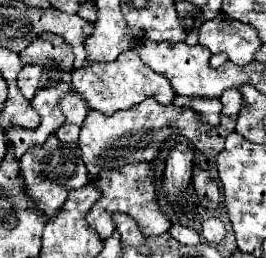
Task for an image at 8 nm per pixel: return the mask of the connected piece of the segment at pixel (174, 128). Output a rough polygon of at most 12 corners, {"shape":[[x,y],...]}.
{"shape":[[221,95],[219,127],[145,99],[89,111],[79,149],[87,173],[153,161],[171,137],[217,157],[245,99]]}

